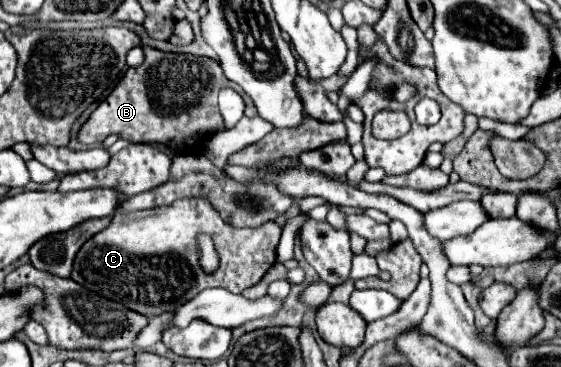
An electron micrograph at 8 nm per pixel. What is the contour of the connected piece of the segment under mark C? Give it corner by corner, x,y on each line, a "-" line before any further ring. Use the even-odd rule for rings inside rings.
204,198
176,200
170,206
154,208
152,214
134,212
134,216
144,216
138,220
128,220
128,216
118,214
80,248
70,278
148,318
176,310
212,286
240,294
258,284
276,262
276,246
282,234
282,226
276,222
266,222
258,228
234,228
-
198,234
208,234
220,256
220,264
212,274
200,268

